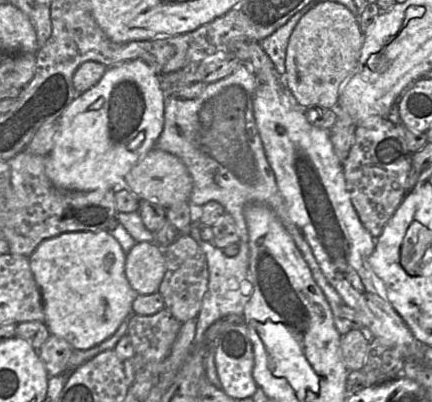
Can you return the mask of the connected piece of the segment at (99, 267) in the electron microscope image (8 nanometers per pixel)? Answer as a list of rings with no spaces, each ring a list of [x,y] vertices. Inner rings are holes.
[[[106,230],[98,232],[90,231],[77,231],[77,232],[65,232],[55,237],[43,240],[34,250],[29,257],[29,264],[34,279],[40,289],[44,313],[45,313],[45,324],[48,327],[50,334],[60,337],[66,340],[69,344],[77,350],[88,350],[101,342],[110,338],[119,328],[123,320],[133,312],[133,302],[139,295],[130,285],[125,275],[125,261],[126,254],[123,251],[119,242]]]

